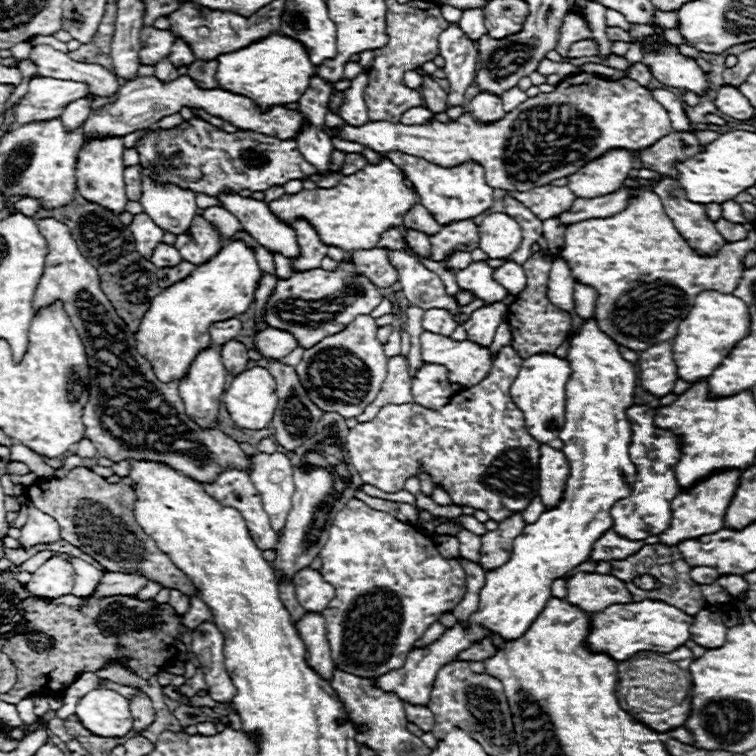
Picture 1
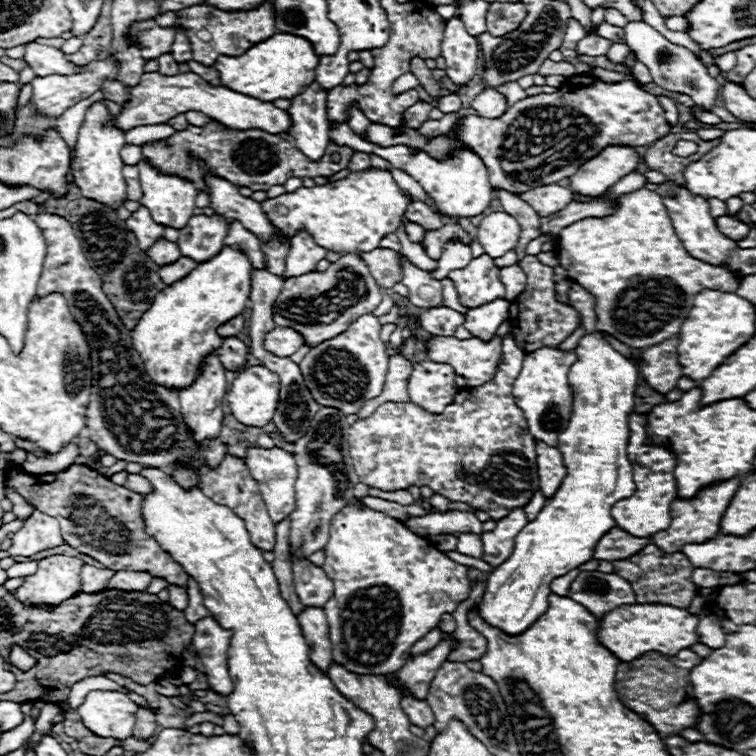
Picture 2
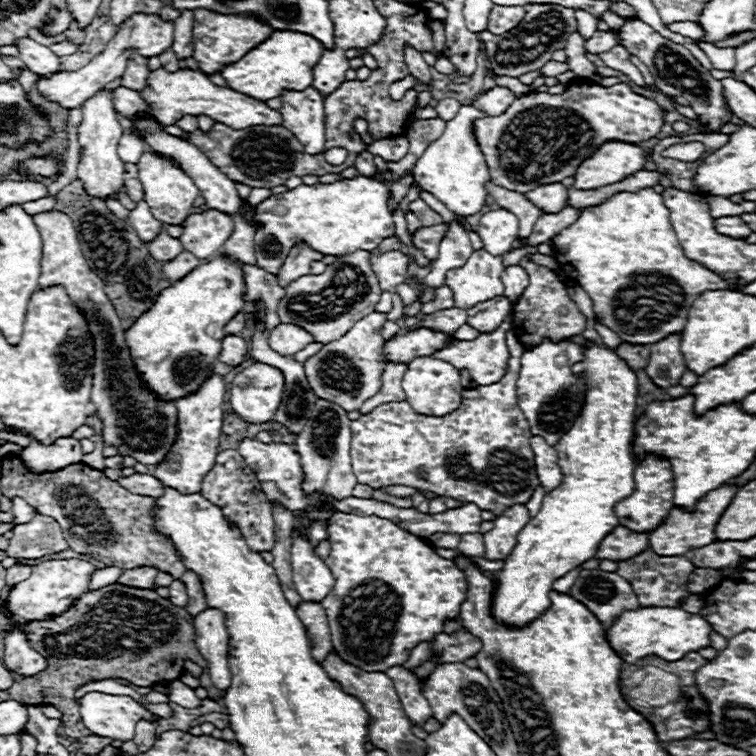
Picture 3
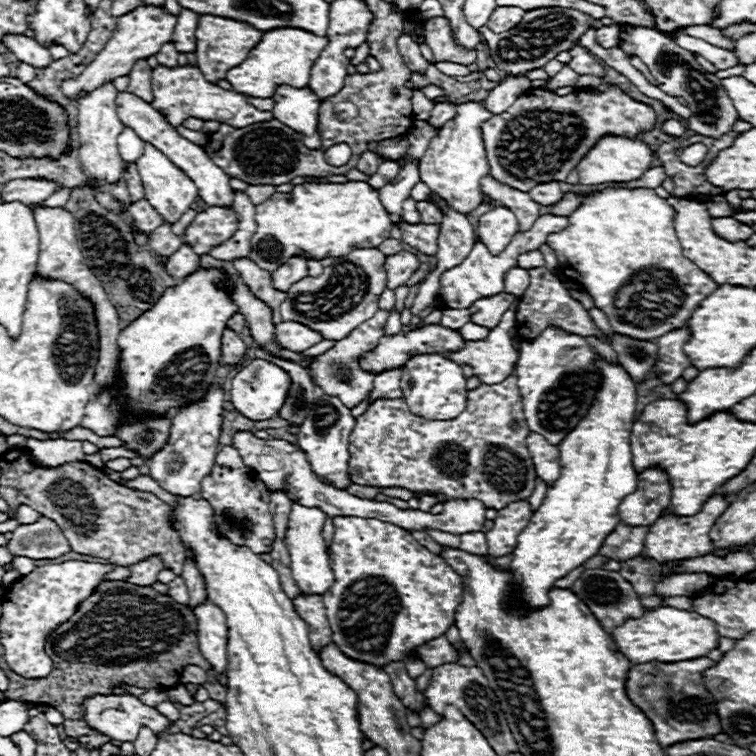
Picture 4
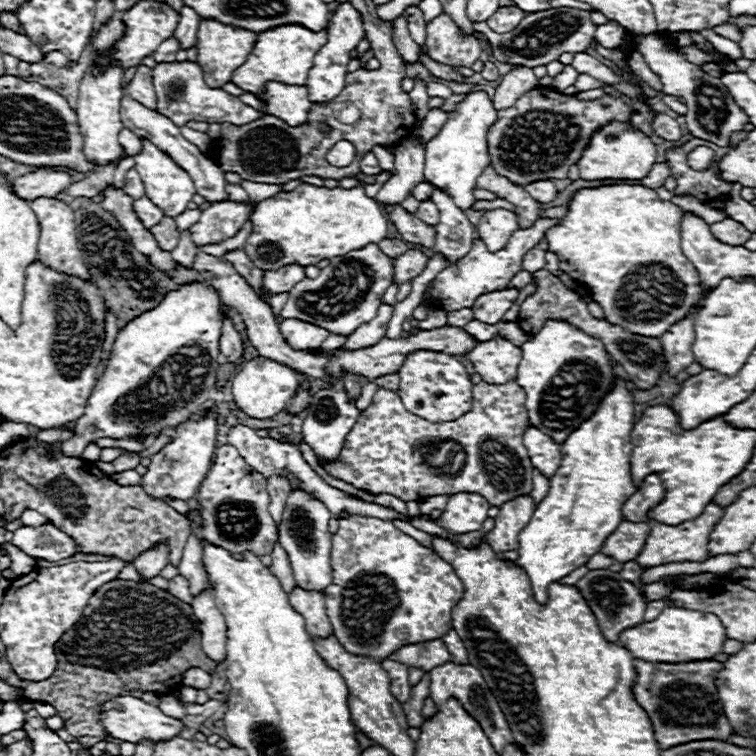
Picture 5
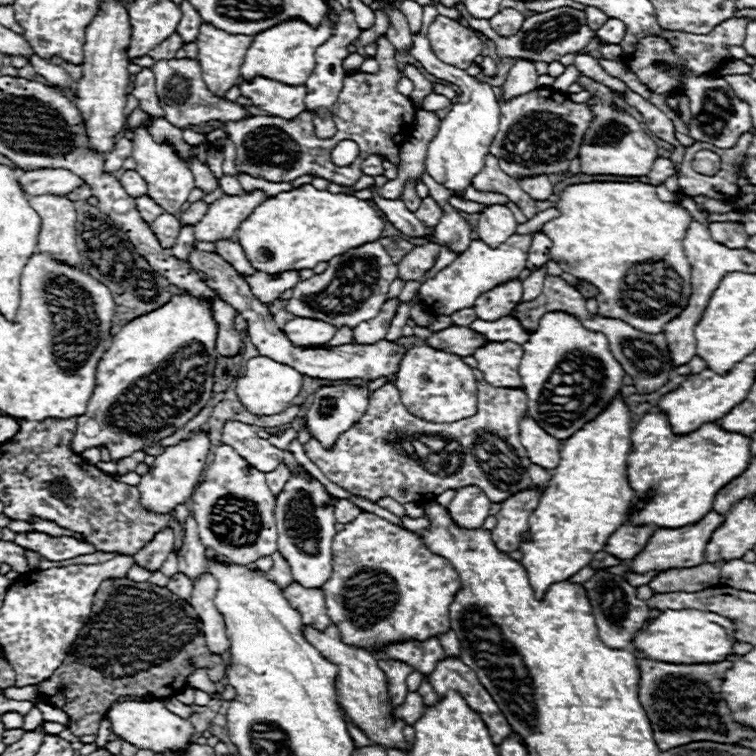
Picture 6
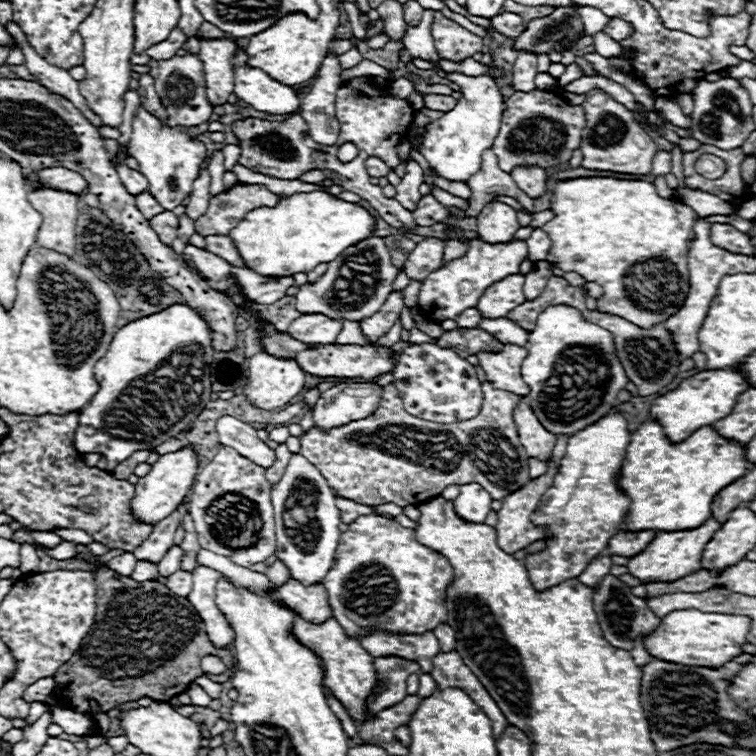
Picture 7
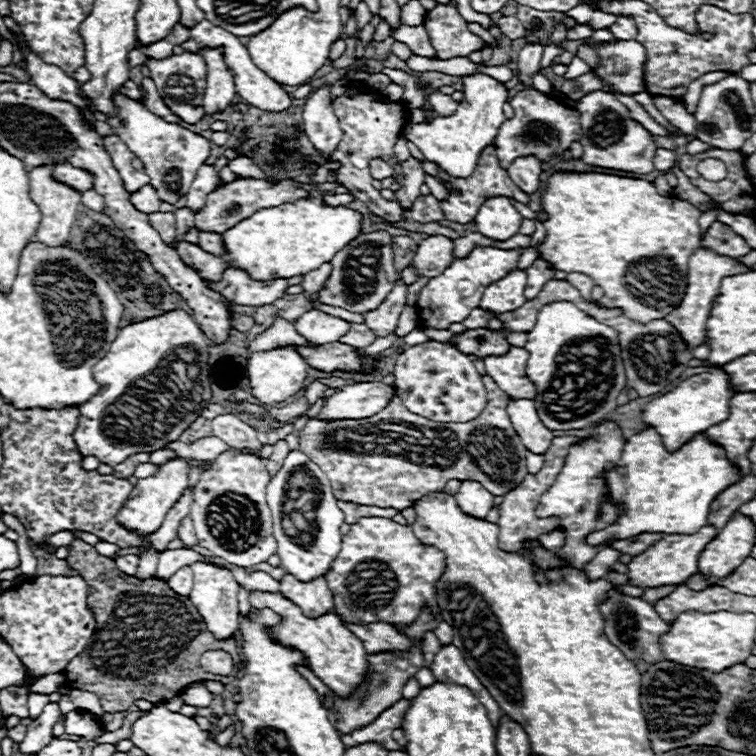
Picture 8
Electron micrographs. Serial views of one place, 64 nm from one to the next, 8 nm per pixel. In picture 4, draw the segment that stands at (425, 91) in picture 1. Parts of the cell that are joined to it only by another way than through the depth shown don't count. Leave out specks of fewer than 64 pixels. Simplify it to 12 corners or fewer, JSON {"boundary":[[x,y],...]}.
{"boundary":[[410,36],[398,40],[398,50],[412,72],[426,72],[418,44]]}

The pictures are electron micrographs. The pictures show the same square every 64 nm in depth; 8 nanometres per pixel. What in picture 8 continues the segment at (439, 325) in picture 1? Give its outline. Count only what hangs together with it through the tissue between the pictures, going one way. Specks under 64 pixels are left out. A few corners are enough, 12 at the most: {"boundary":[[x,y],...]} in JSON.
{"boundary":[[474,308],[462,322],[466,328],[484,328],[492,314]]}

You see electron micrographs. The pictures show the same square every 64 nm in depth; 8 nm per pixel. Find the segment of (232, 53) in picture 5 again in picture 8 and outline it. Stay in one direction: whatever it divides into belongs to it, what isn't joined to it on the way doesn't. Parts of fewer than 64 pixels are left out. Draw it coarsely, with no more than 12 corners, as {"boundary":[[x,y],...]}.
{"boundary":[[204,48],[208,66],[204,110],[232,104],[236,88],[224,48]]}

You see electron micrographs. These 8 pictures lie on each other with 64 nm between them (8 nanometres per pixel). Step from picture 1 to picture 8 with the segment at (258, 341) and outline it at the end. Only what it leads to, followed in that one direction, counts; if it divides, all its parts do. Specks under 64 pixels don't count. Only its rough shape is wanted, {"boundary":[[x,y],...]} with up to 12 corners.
{"boundary":[[308,310],[294,328],[312,344],[330,344],[348,332],[348,322]]}

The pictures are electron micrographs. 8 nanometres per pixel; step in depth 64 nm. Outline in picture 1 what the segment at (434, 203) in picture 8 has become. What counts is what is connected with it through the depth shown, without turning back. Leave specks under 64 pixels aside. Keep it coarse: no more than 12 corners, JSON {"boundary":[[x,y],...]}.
{"boundary":[[422,204],[408,210],[404,226],[426,236],[442,228]]}

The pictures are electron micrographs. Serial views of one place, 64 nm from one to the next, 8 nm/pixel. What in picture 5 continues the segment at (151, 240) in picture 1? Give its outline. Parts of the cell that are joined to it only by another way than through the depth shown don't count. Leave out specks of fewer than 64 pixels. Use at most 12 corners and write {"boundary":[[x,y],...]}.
{"boundary":[[146,196],[134,200],[132,208],[150,230],[164,214]]}

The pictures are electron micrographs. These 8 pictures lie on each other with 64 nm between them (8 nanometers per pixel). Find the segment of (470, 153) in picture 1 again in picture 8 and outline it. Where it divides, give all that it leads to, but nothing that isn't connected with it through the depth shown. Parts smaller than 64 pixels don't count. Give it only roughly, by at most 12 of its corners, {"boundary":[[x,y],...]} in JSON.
{"boundary":[[538,90],[508,104],[494,140],[504,170],[516,158],[562,156],[580,140],[576,108]]}

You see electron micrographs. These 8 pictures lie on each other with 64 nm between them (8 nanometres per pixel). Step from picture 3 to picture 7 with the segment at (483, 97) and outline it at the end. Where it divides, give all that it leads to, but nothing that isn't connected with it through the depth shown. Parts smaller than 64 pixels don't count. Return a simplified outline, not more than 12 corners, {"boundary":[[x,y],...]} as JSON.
{"boundary":[[518,54],[512,66],[512,88],[534,90],[538,56]]}

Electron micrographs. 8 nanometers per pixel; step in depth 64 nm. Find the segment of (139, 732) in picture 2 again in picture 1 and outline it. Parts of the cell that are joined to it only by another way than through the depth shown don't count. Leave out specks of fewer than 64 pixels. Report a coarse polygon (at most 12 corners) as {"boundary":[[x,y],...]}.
{"boundary":[[142,690],[130,698],[136,730],[154,722],[152,700]]}

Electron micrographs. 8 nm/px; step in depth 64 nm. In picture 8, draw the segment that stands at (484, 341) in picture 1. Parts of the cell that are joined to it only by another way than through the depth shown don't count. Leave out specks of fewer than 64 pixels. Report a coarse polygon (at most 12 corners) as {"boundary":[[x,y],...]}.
{"boundary":[[514,270],[484,290],[480,308],[494,316],[526,302],[526,272]]}

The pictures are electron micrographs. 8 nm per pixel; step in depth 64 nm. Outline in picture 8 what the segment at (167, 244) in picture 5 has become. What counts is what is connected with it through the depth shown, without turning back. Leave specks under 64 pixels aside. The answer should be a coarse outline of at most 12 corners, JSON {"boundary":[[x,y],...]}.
{"boundary":[[172,212],[148,216],[166,244],[176,238],[176,218]]}

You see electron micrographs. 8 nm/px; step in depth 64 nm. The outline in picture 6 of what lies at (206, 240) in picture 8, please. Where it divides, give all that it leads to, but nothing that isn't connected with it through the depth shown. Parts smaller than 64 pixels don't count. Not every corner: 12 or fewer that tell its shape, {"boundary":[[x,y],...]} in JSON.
{"boundary":[[220,240],[216,254],[222,254],[242,276],[258,272],[238,242]]}

